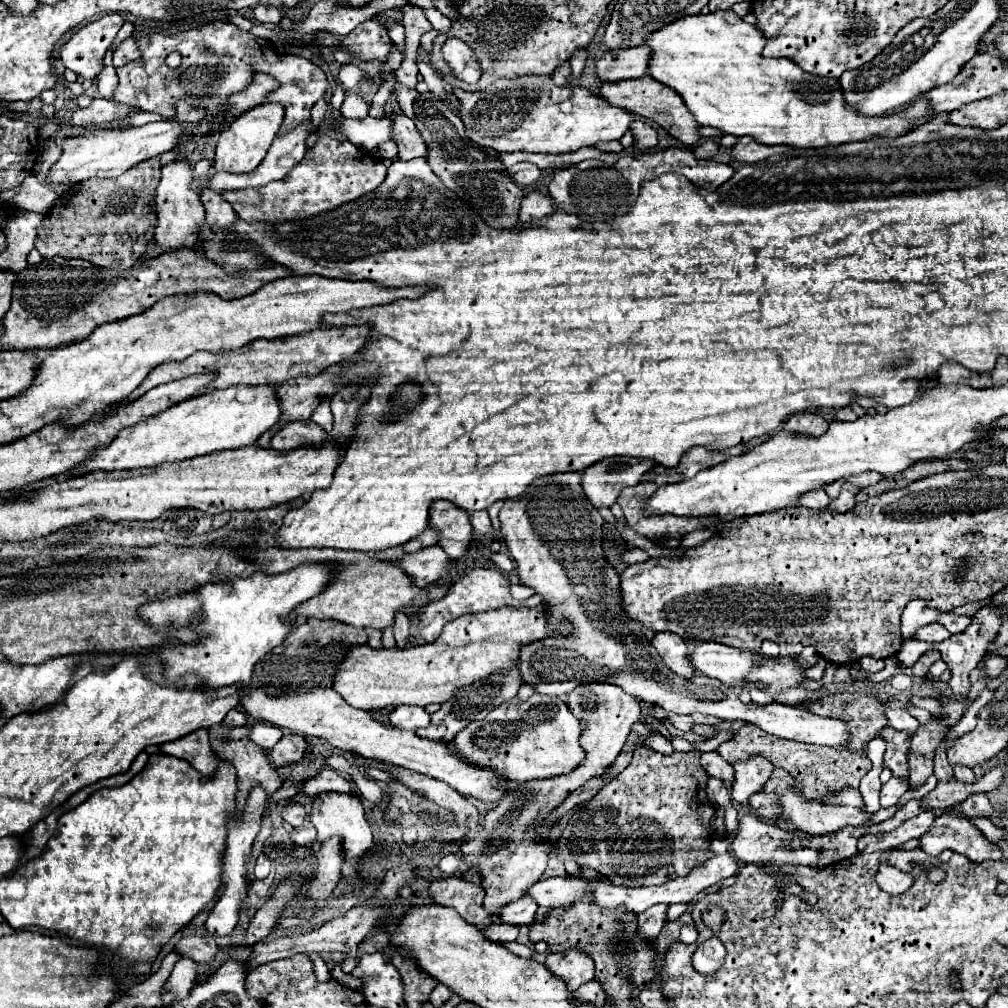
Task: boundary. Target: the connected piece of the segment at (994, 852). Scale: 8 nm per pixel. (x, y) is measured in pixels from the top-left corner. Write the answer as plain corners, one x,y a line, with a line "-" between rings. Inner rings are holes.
946,814
936,818
932,828
924,834
924,838
920,838
920,848
933,857
944,850
952,850
972,862
1002,858
1000,846
982,836
982,832
978,832
978,828
962,814

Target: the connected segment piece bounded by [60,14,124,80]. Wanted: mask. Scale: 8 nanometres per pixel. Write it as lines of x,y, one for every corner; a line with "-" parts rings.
106,14
80,32
76,32
68,44
60,48
60,56
64,66
76,72
80,78
94,80
102,70
102,58
122,28
124,20
120,14

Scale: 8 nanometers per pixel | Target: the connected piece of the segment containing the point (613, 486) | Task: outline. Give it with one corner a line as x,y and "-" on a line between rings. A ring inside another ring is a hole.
608,458
592,464
582,472
582,488
588,500
596,508
610,508
620,490
634,486
642,480
646,472
656,466
654,460
634,460
634,458

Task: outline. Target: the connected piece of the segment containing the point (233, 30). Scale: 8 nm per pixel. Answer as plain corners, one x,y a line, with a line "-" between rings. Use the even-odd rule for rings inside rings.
226,22
204,24
202,28
174,36
156,32
146,34
138,38
138,48
142,52
142,62
130,62
116,68
118,86
112,98
116,102
134,104
146,112
158,112
162,118
174,116
174,106
180,98
188,102
214,102
214,110
220,112
226,96
244,90
252,82
254,72
266,72
280,82
280,88
276,90
276,102
286,106
286,118
280,128
280,136
284,136
294,126
310,120
312,106
328,90
328,80
320,66
302,56
274,52
266,40
260,40
254,34
-
170,52
180,52
182,56
182,64
174,70
164,64

